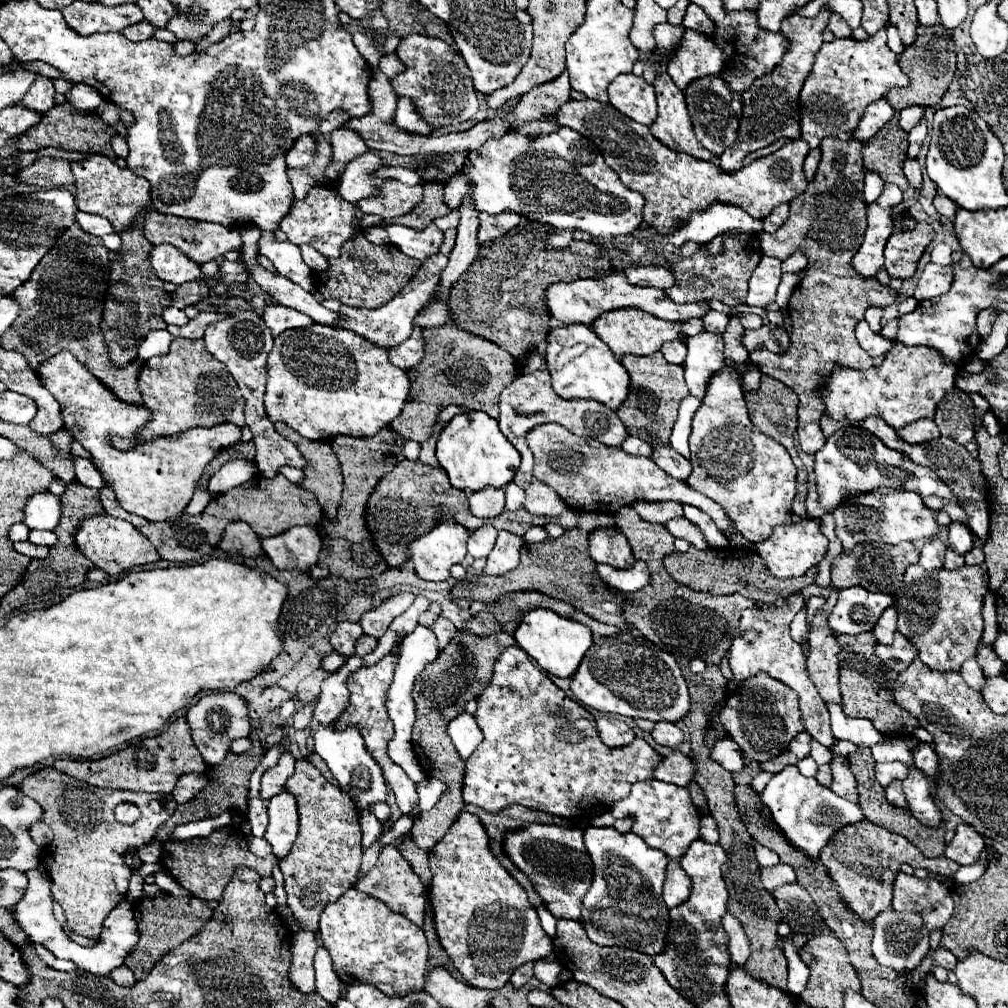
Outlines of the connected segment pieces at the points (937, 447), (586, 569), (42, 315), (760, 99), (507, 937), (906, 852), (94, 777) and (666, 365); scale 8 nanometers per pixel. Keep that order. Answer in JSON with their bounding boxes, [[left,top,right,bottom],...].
[[859,417,989,539],[453,513,631,631],[1,223,141,403],[719,9,829,171],[429,811,553,989],[819,819,959,919],[53,717,207,793],[617,351,689,445]]

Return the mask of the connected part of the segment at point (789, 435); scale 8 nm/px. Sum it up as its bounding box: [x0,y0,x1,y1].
[745,374,807,519]

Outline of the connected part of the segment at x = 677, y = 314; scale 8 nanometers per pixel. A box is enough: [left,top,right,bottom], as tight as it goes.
[547,271,707,327]

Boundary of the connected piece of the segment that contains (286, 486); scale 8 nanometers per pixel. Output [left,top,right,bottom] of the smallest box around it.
[139,477,323,563]

